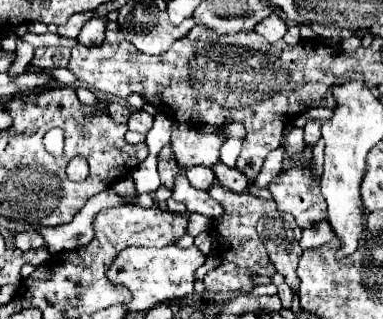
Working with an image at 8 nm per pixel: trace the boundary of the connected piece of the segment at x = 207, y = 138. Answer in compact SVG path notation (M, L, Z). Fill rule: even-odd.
M184 123L172 127L172 149L182 169L204 165L214 167L220 161L220 147L226 141L224 133L202 133Z

